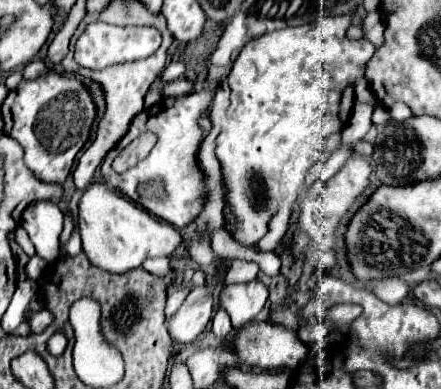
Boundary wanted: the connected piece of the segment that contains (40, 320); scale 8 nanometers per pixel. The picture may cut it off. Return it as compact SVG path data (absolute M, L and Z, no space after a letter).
M44 308L44 310L36 312L36 314L28 314L26 322L30 324L32 332L42 332L52 324L52 312L48 308Z

